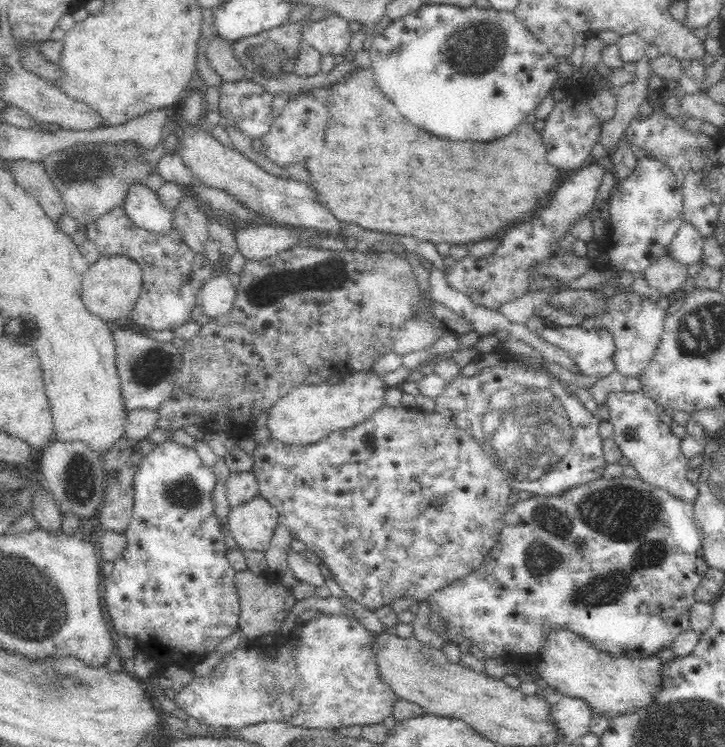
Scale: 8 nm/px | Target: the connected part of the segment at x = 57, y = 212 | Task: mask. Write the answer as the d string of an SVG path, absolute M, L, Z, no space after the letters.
M16 161L10 164L8 172L28 195L37 200L52 222L58 225L66 209L60 191L52 184L43 163Z

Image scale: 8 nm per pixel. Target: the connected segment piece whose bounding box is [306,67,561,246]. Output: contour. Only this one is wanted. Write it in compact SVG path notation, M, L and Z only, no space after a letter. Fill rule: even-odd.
M362 67L353 68L346 76L343 82L337 83L334 87L314 89L313 92L318 92L320 98L324 94L324 102L332 102L334 104L334 118L330 120L330 128L326 132L326 148L324 154L318 160L312 160L306 164L306 168L312 174L312 188L316 190L316 194L320 194L320 198L324 200L324 204L328 205L328 209L334 213L334 216L342 222L348 222L366 230L377 230L385 233L403 234L414 236L418 240L431 242L436 245L440 242L447 242L448 244L459 244L466 246L486 238L492 238L494 234L498 234L502 228L506 228L508 224L514 224L516 220L534 214L540 206L542 200L546 200L552 190L556 188L558 180L560 180L561 170L550 166L546 162L546 145L543 139L540 140L541 134L534 129L534 125L522 121L519 125L514 127L512 134L492 140L492 142L452 142L452 140L444 140L444 138L436 138L432 134L428 134L426 130L420 130L416 126L412 126L398 110L396 106L382 94L376 78L374 78L372 69L365 69Z

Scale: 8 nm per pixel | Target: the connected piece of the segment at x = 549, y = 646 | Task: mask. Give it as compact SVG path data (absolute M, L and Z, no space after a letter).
M554 630L546 635L545 646L534 660L537 674L550 688L554 688L563 696L579 698L589 704L593 714L614 718L626 711L644 710L652 706L653 699L662 688L662 660L658 655L646 658L628 658L598 651L592 644L585 642L570 630Z

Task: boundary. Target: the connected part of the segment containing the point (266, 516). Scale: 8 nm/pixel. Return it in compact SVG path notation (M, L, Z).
M258 496L231 508L227 529L238 550L243 553L265 552L278 524L276 508L268 500Z

